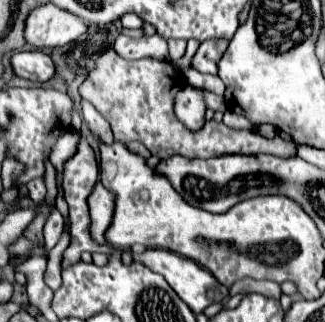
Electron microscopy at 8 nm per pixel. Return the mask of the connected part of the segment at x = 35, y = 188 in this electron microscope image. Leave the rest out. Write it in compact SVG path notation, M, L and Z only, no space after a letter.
M32 179L32 181L28 181L26 183L26 187L28 187L28 191L30 191L30 199L34 201L34 203L40 203L44 197L46 197L46 187L44 187L44 179Z

